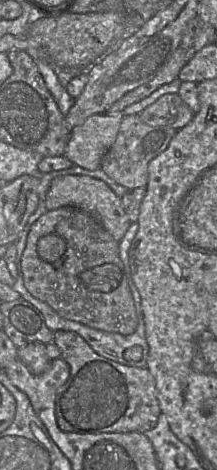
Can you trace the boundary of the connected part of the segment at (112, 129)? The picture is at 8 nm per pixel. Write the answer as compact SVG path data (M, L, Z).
M93 114L70 133L64 156L74 165L97 170L115 142L124 114Z

